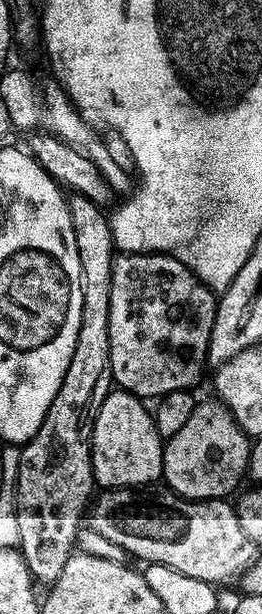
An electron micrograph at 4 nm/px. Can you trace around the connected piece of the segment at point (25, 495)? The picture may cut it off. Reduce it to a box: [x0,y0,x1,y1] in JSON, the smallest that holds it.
[17,193,116,584]

